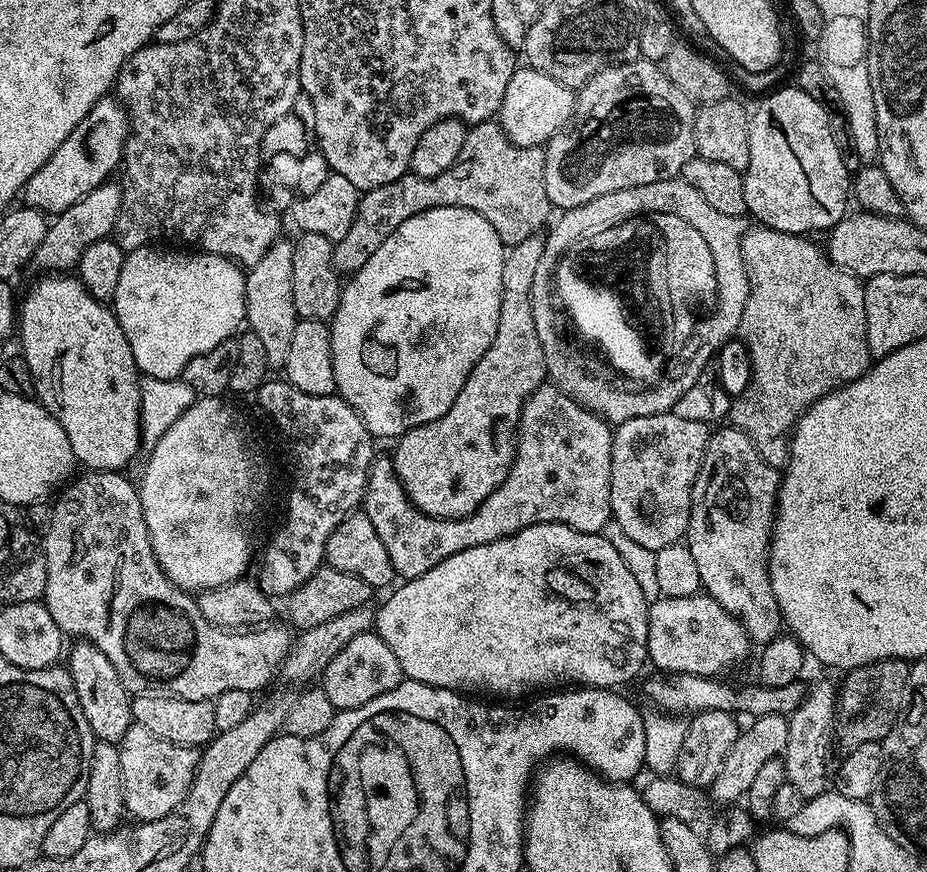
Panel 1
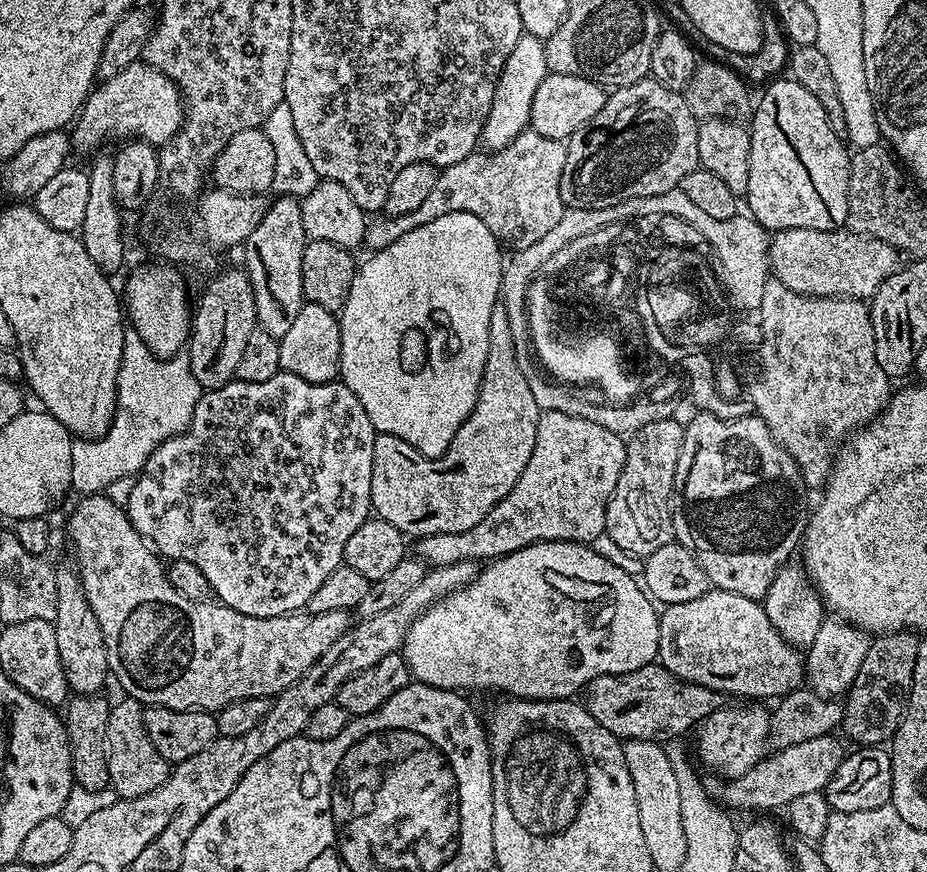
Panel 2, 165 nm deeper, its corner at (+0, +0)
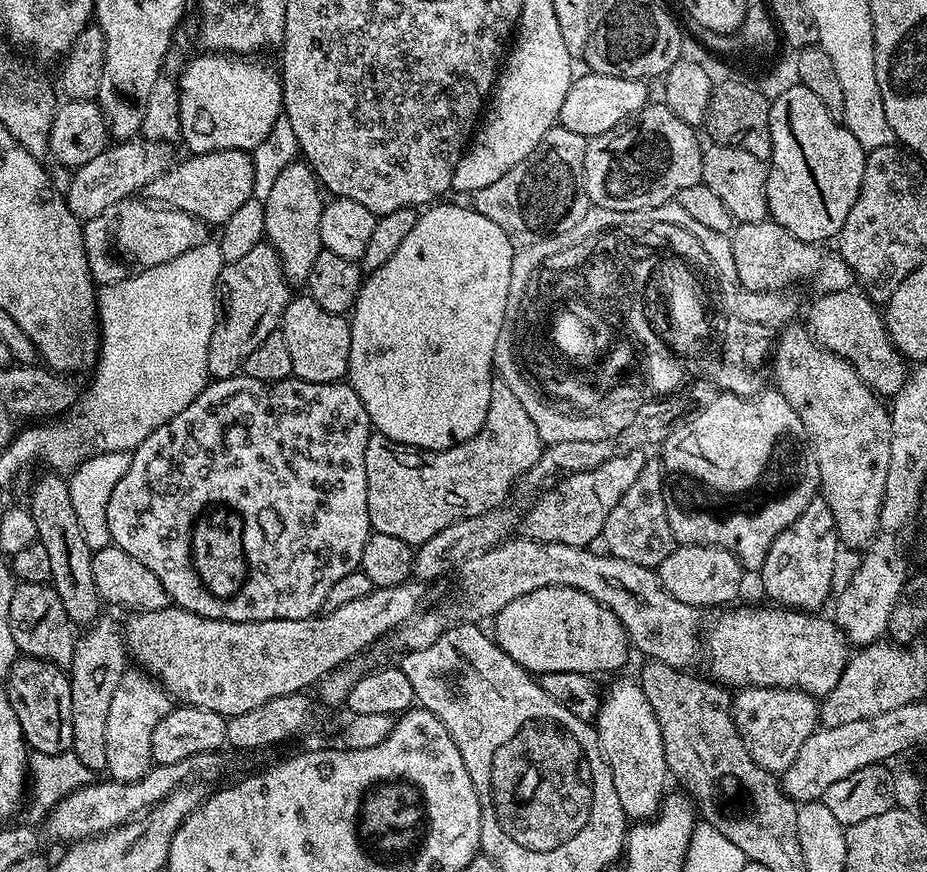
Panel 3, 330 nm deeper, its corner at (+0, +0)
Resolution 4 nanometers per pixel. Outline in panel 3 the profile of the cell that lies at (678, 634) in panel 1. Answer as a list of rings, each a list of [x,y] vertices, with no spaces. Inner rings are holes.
[[[783,606],[735,608],[721,611],[702,636],[702,660],[708,663],[707,675],[717,684],[729,690],[797,688],[817,698],[828,696],[838,686],[850,659],[850,645],[835,619]]]

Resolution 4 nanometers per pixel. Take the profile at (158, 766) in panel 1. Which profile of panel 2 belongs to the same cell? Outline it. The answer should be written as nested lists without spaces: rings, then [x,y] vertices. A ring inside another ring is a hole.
[[[124,698],[121,704],[113,703],[108,710],[106,726],[106,742],[108,743],[108,783],[113,792],[121,800],[138,798],[142,794],[150,794],[150,790],[158,790],[166,782],[170,765],[158,750],[154,750],[154,742],[146,734],[144,725],[144,708],[140,701]]]

